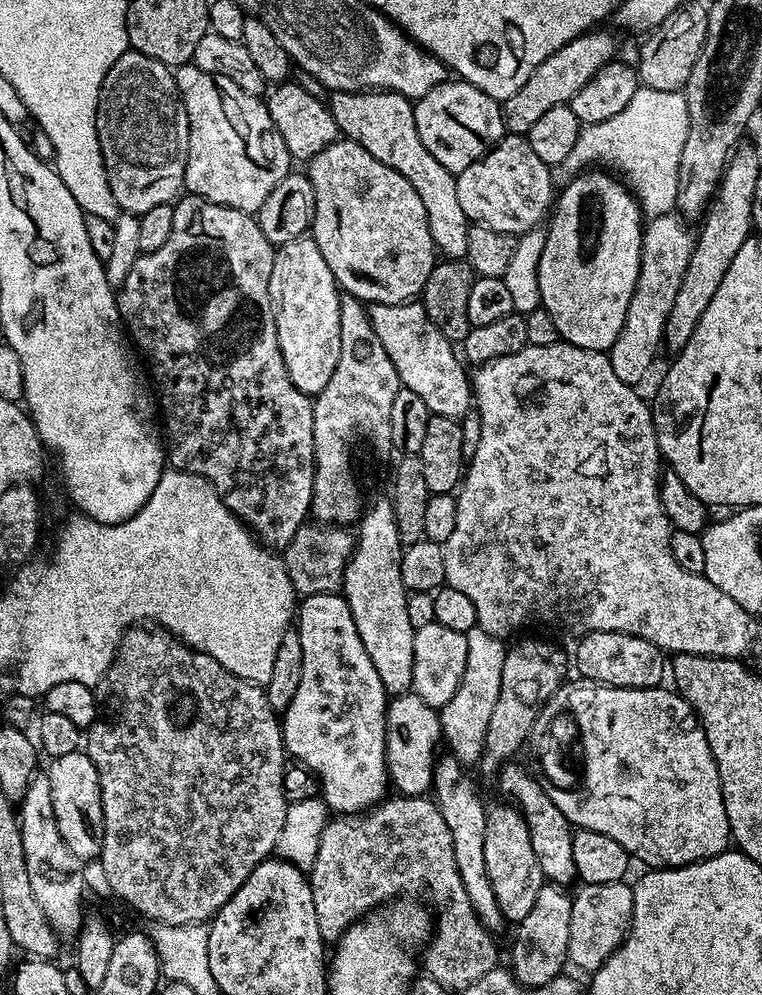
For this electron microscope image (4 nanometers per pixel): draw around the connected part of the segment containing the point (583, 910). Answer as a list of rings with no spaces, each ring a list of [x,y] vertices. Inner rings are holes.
[[[624,880],[601,884],[581,883],[579,887],[572,896],[568,964],[581,968],[585,974],[591,974],[597,972],[606,962],[606,958],[610,958],[610,954],[614,954],[616,947],[628,937],[636,903],[632,893],[633,885]]]

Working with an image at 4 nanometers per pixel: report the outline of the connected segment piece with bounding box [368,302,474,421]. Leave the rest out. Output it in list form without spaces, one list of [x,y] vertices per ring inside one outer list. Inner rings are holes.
[[[423,303],[374,304],[368,308],[368,317],[374,326],[374,334],[378,334],[378,339],[381,340],[386,354],[390,354],[390,362],[394,362],[394,370],[398,370],[401,385],[414,390],[414,394],[418,394],[418,398],[422,398],[422,402],[426,402],[431,415],[461,421],[464,419],[464,415],[473,411],[474,393],[469,373],[464,373],[465,365],[462,363],[457,349],[456,352],[452,349],[455,348],[453,341],[446,339],[442,330],[438,330],[430,322]]]

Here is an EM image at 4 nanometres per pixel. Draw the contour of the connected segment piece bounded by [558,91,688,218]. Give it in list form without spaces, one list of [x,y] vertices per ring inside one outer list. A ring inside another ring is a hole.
[[[683,91],[667,93],[666,100],[668,104],[661,108],[633,106],[606,122],[583,125],[574,150],[558,166],[559,175],[571,178],[589,166],[603,166],[622,177],[645,217],[669,215],[678,198],[678,162],[682,162],[682,146],[686,146],[688,107]]]

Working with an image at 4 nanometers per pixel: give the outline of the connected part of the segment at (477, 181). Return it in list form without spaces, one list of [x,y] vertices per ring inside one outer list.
[[[505,135],[499,144],[489,148],[488,153],[481,160],[475,160],[470,166],[466,166],[466,170],[462,170],[456,176],[456,189],[458,190],[458,202],[462,206],[462,214],[468,217],[469,221],[477,224],[485,224],[490,226],[490,230],[498,230],[505,232],[511,236],[519,237],[525,232],[531,232],[537,227],[536,224],[540,219],[543,221],[549,215],[550,209],[554,204],[554,188],[552,192],[552,172],[553,169],[549,165],[542,162],[542,158],[538,158],[538,154],[534,154],[534,150],[530,150],[530,142],[524,136]]]

